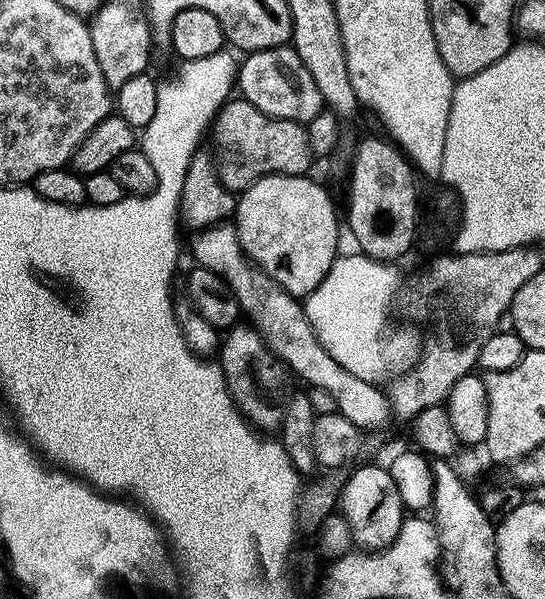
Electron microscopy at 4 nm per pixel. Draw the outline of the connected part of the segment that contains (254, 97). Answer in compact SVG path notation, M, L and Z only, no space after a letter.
M288 44L250 52L239 65L239 93L259 111L280 121L308 123L323 108L319 87L311 79L311 71L303 67L303 59Z

